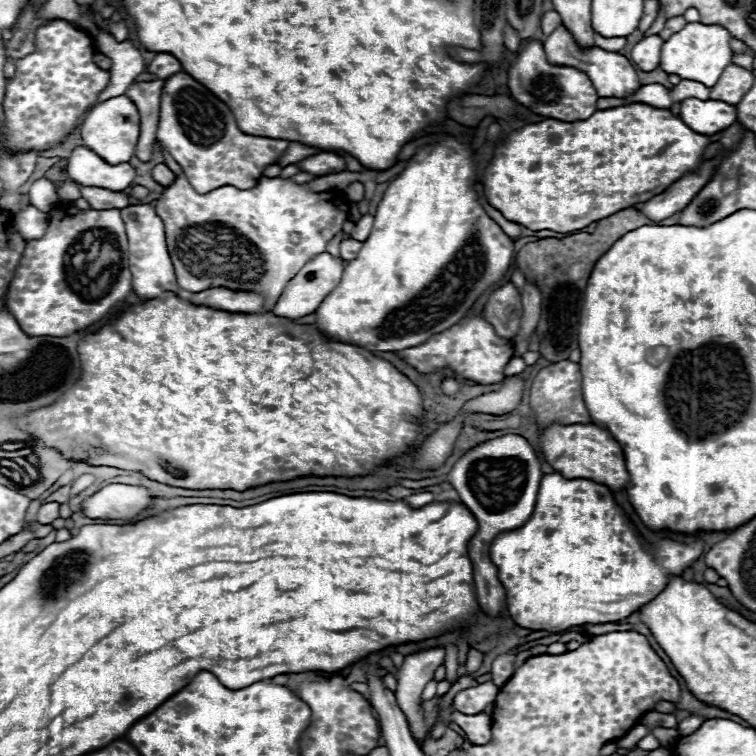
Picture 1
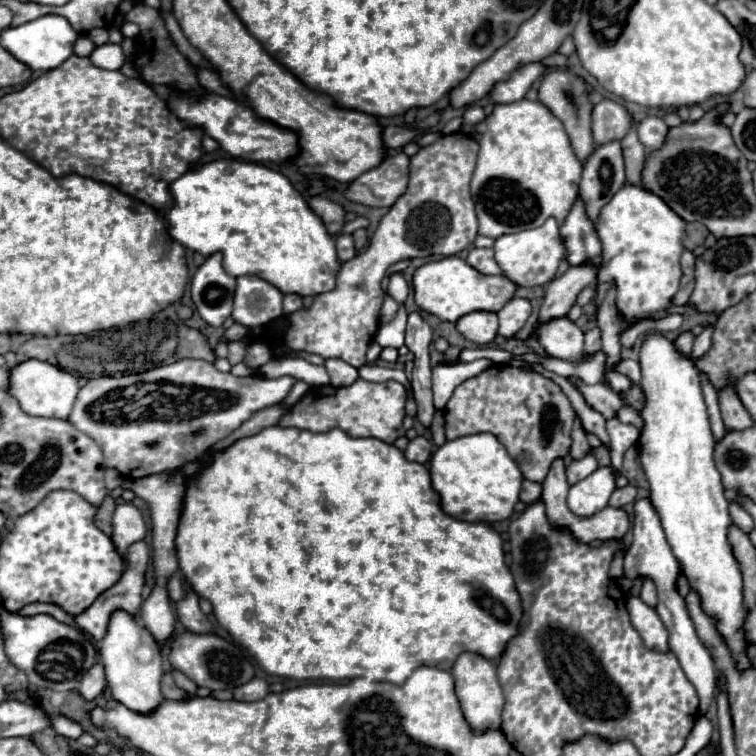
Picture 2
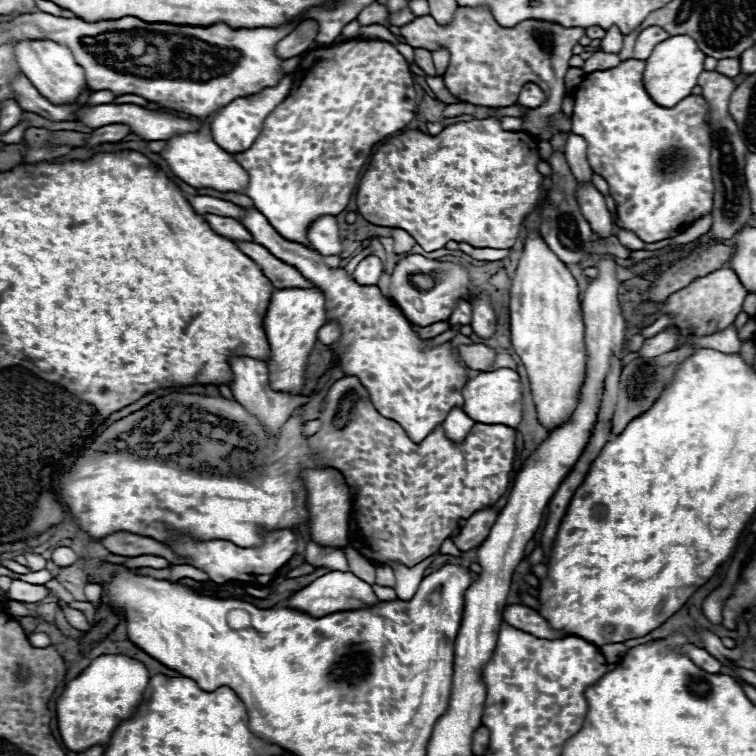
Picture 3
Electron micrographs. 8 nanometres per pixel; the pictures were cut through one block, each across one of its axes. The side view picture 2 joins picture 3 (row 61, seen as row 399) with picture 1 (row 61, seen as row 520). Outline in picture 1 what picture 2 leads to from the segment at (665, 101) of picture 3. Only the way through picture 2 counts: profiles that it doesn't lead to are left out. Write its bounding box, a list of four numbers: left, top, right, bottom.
[660,22,732,86]

